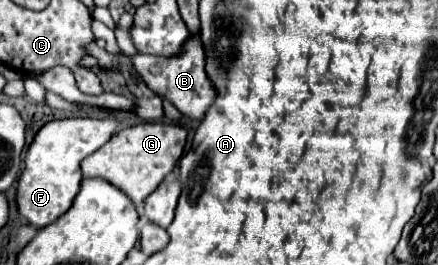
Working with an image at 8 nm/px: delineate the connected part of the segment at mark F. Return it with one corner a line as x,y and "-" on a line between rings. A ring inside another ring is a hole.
77,117
77,119
61,119
49,121
43,129
35,135
27,157
25,169
19,177
17,189
17,209
21,217
25,217
35,227
45,227
59,219
73,203
75,195
79,193
83,173
81,161
103,147
119,127
119,119
91,119
91,117

